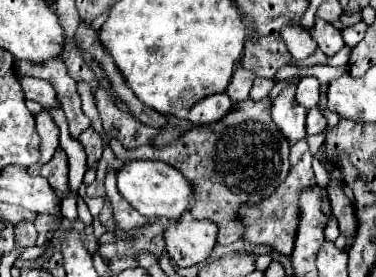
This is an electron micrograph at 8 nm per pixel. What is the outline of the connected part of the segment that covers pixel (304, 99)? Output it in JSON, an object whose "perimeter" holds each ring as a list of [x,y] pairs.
{"perimeter":[[[315,77],[299,79],[295,101],[305,109],[313,109],[319,103],[319,81]]]}

